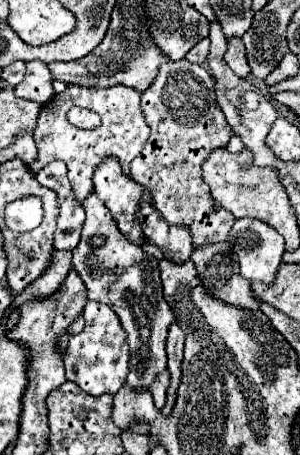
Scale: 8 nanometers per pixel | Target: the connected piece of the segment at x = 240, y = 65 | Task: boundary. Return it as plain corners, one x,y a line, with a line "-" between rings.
232,38
228,42
228,52
226,52
224,60
232,68
232,72
238,74
240,78
246,78
250,74
250,66
248,66
248,60
246,60
244,44
242,44
240,38

